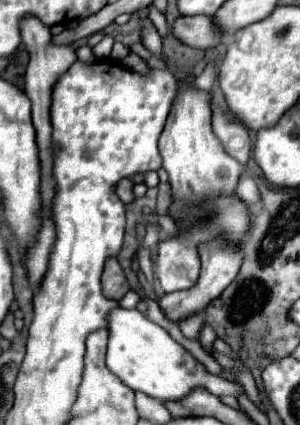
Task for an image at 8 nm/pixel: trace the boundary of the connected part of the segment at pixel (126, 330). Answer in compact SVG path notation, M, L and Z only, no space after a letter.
M124 308L114 310L108 322L108 332L110 332L110 340L108 340L106 364L128 388L136 392L144 392L164 402L182 400L196 388L206 388L216 396L222 394L238 396L240 392L244 392L242 386L236 386L234 382L228 382L220 376L212 376L164 328L148 320L138 310L124 310Z

